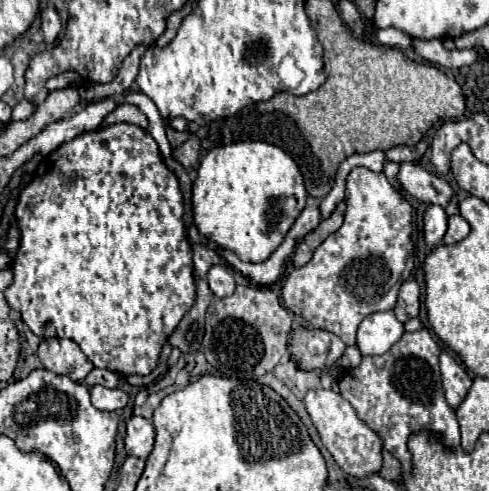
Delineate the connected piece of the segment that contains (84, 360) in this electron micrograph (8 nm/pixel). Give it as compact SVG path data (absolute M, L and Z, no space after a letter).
M69 338L43 340L39 344L37 356L43 368L69 376L75 382L83 382L85 376L93 370L91 360L79 350L79 346Z

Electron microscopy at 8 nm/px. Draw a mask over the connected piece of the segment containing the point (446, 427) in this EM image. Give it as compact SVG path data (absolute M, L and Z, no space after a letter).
M427 328L405 332L387 354L365 356L357 368L347 370L339 380L341 396L349 400L359 418L383 438L385 450L401 462L405 474L411 474L413 470L411 452L407 448L407 438L411 434L431 432L445 448L459 448L459 424L455 412L445 402L439 354L441 348Z

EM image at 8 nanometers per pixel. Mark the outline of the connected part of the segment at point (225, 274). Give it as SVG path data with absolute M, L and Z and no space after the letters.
M213 266L207 274L207 284L209 284L211 292L219 298L231 296L235 292L235 280L225 266Z

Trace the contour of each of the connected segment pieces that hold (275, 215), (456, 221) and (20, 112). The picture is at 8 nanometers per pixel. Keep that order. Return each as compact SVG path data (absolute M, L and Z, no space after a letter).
M247 140L209 150L193 182L193 220L199 234L235 252L243 262L263 262L305 208L307 192L295 160L281 148Z
M459 214L449 216L449 228L447 228L447 232L445 232L443 242L445 242L445 244L455 244L455 242L463 240L467 234L469 234L469 224L467 224Z
M23 100L23 102L19 102L19 104L13 108L11 120L13 120L13 122L15 122L15 120L27 120L31 114L33 114L31 102L29 102L29 100Z

